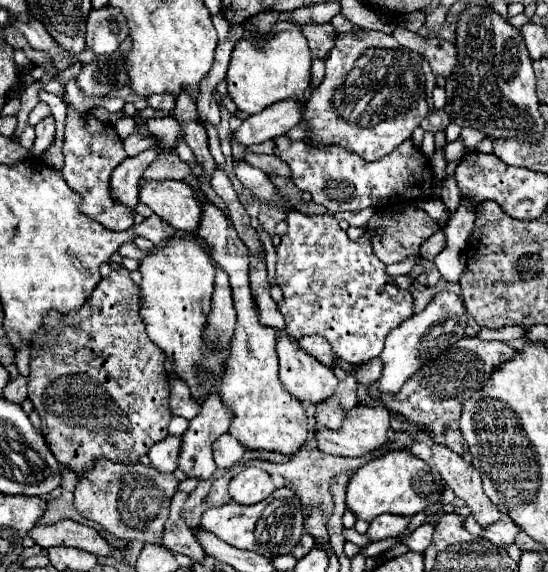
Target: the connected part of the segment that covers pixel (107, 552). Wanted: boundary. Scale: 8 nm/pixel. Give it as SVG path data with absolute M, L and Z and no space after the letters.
M62 520L52 526L38 526L32 528L30 536L42 548L52 546L72 546L96 556L118 556L120 552L112 548L92 526L84 526L72 520Z

